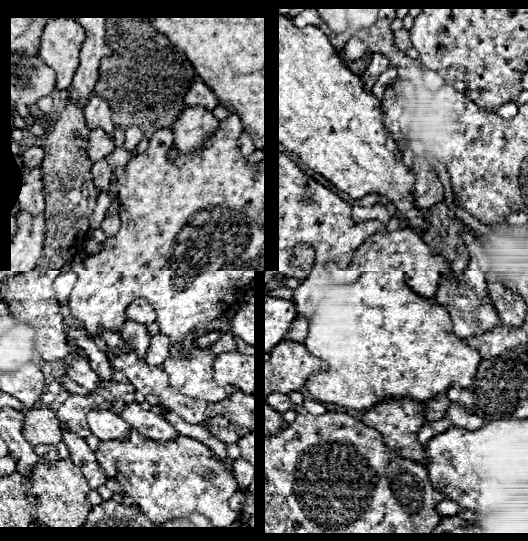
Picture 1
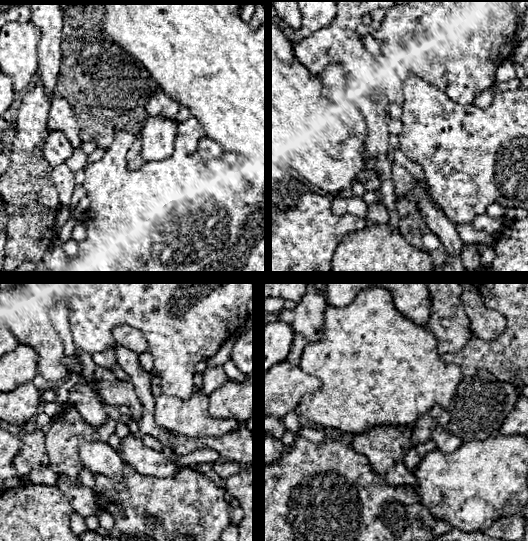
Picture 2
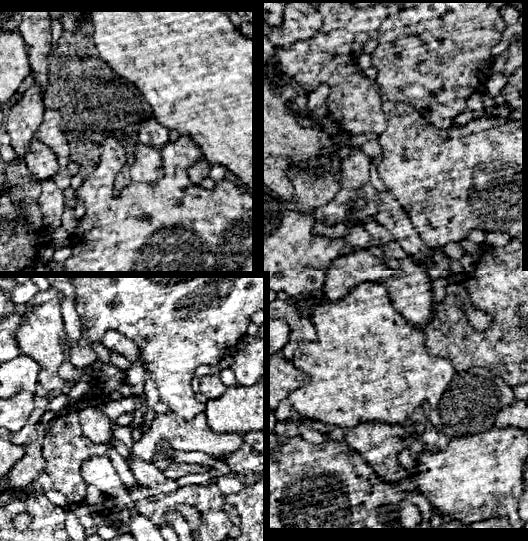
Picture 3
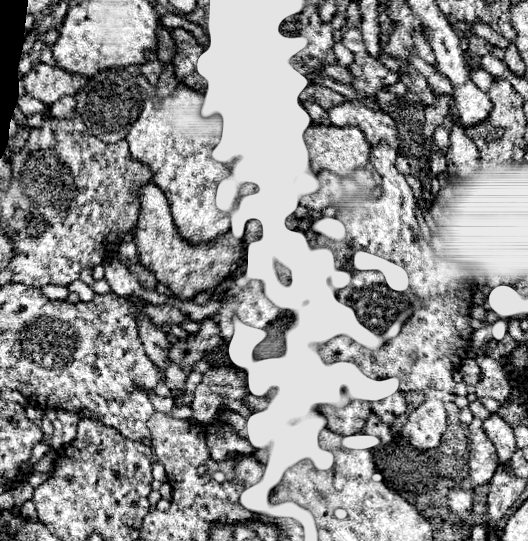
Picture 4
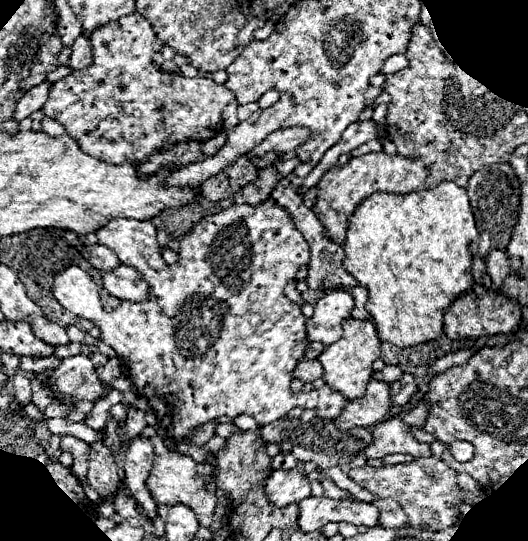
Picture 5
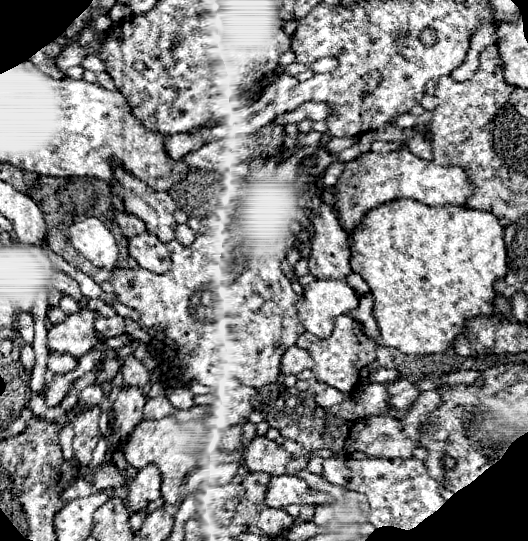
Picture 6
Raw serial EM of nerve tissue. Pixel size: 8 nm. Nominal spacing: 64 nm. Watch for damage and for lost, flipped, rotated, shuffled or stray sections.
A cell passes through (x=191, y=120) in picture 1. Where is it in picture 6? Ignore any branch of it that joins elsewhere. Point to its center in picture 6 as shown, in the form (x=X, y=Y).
(x=149, y=251)

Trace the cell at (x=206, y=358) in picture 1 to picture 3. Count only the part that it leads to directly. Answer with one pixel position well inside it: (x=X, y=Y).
(x=185, y=436)

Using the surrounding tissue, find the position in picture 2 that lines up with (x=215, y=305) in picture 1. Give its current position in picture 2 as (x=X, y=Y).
(x=209, y=338)

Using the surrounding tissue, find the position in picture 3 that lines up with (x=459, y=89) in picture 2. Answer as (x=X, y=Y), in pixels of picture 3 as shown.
(x=437, y=115)

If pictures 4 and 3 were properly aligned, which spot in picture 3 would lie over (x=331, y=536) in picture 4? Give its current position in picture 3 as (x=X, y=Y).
(x=186, y=33)

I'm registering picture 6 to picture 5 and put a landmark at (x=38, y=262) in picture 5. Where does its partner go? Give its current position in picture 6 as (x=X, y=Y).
(x=65, y=208)

